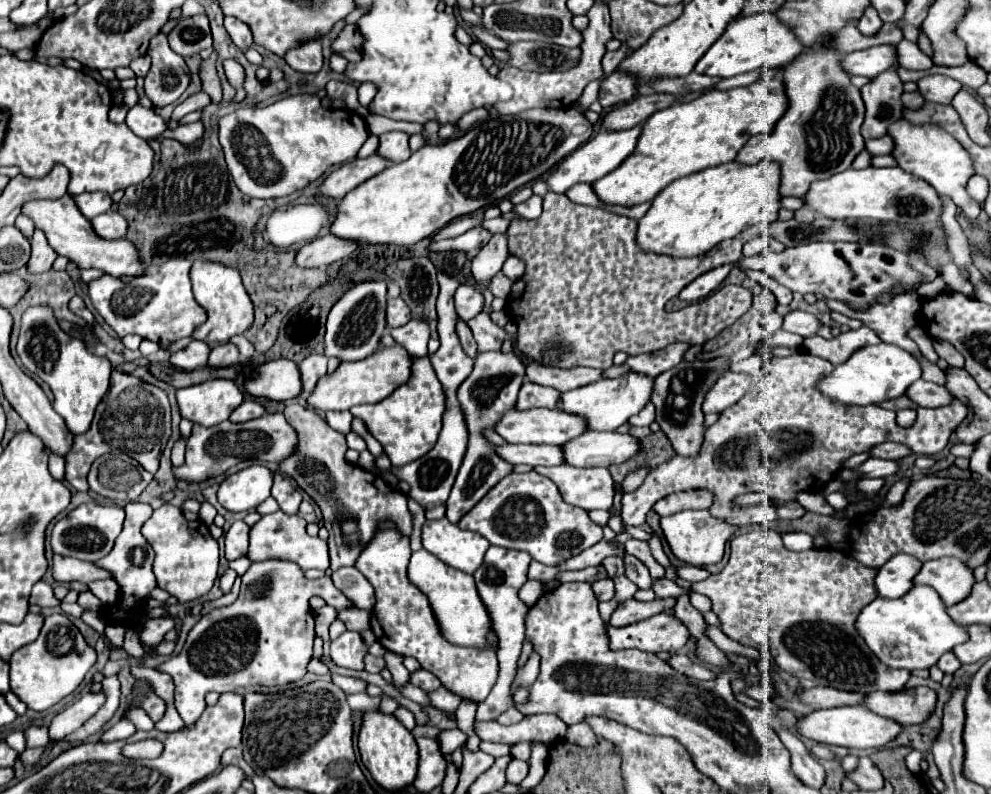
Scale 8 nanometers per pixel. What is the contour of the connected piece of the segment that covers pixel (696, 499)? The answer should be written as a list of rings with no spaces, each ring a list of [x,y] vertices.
[[[683,491],[683,493],[673,493],[655,503],[655,511],[659,517],[667,517],[685,509],[709,509],[713,497],[707,491]]]

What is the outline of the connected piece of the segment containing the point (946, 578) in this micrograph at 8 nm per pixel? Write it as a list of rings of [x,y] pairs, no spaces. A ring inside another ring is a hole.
[[[943,557],[937,561],[927,561],[915,577],[917,585],[931,585],[941,595],[947,607],[963,601],[971,587],[975,585],[973,569],[969,569],[957,557]]]

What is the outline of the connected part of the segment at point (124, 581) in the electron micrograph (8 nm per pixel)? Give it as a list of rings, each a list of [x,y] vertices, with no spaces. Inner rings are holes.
[[[127,503],[125,505],[125,523],[123,523],[123,531],[119,533],[119,539],[115,543],[115,549],[97,561],[97,565],[103,565],[103,569],[111,569],[115,573],[115,581],[119,583],[121,589],[121,599],[117,605],[107,607],[103,611],[105,619],[111,621],[137,621],[133,619],[133,611],[143,603],[143,599],[147,599],[149,591],[155,587],[155,575],[151,573],[151,561],[155,557],[155,553],[151,553],[151,545],[147,543],[147,539],[141,535],[141,527],[143,523],[151,517],[153,509],[147,503]]]

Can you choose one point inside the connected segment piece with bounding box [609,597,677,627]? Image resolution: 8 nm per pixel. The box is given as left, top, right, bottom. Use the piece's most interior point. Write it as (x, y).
(630, 611)

